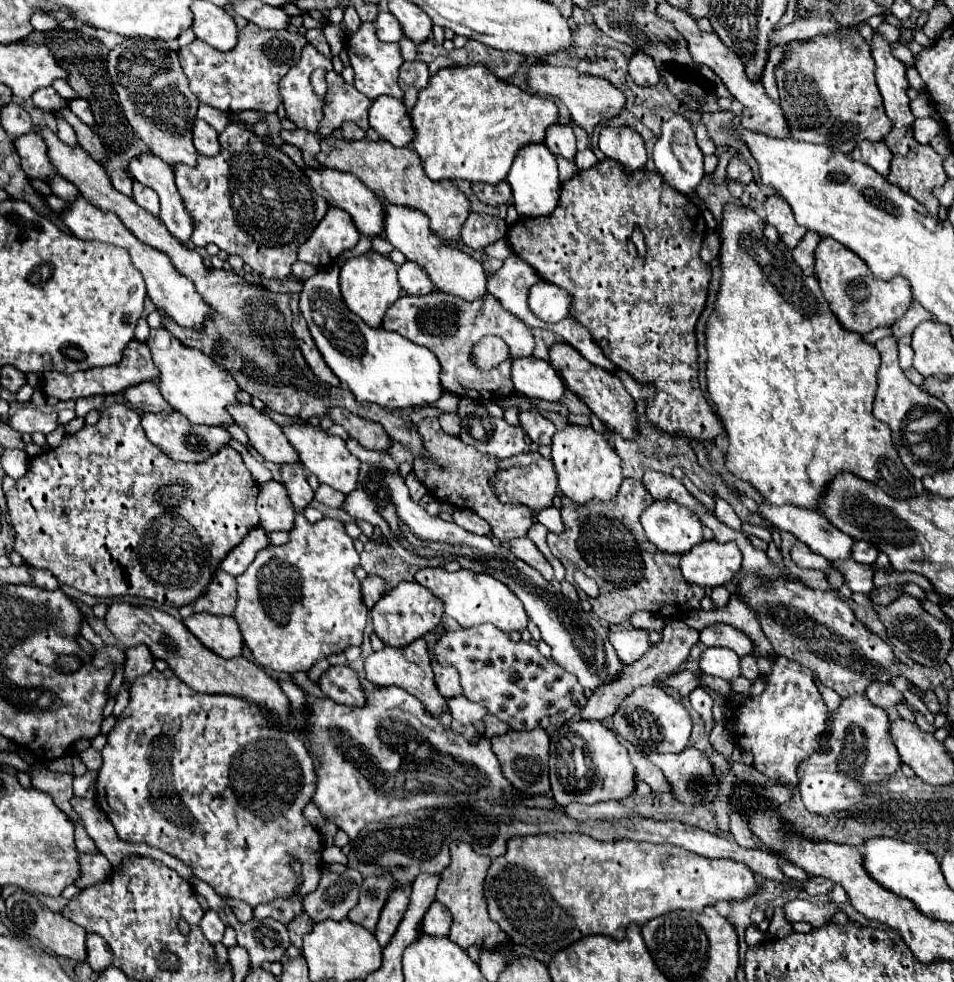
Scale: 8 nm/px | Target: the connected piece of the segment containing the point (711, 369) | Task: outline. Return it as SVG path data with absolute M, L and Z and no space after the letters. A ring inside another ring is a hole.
M726 205L722 223L718 227L720 237L722 237L722 249L720 249L720 263L722 263L722 287L716 299L714 313L708 319L706 327L706 349L708 349L708 363L706 363L706 375L708 375L708 391L712 401L716 403L718 415L726 427L728 435L728 453L726 453L726 469L742 481L748 481L760 495L770 501L770 505L796 505L802 509L812 509L816 511L820 507L822 493L830 479L834 479L838 473L852 473L864 481L876 483L884 493L890 497L898 499L908 499L914 497L914 477L910 477L908 469L902 465L890 437L890 427L882 421L878 421L872 415L872 403L874 403L874 393L876 393L876 373L880 367L880 353L874 349L872 343L866 343L864 337L858 333L850 333L838 325L838 319L834 317L834 311L830 309L830 303L824 299L818 279L816 277L806 277L802 269L794 269L796 265L790 263L766 237L764 237L764 221L746 207L734 207Z

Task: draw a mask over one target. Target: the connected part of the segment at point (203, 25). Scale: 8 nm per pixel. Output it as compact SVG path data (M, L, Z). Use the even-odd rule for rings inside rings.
M194 1L194 33L218 51L230 51L238 43L238 29L230 13L210 1Z

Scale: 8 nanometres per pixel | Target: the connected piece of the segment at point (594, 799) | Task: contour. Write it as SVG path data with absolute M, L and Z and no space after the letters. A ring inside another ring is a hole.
M580 719L580 721L568 723L566 727L554 731L550 735L550 783L552 783L554 799L560 805L568 805L572 801L586 803L586 805L600 803L600 801L610 801L610 799L622 801L636 787L636 769L634 769L634 765L628 759L626 747L618 743L614 731L610 731L604 723L582 721Z

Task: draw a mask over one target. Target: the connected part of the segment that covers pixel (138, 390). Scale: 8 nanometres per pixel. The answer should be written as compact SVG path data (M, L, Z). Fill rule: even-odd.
M140 383L130 389L126 389L124 399L134 407L140 409L142 413L164 413L164 411L174 411L170 409L168 401L164 401L158 385L154 383Z

